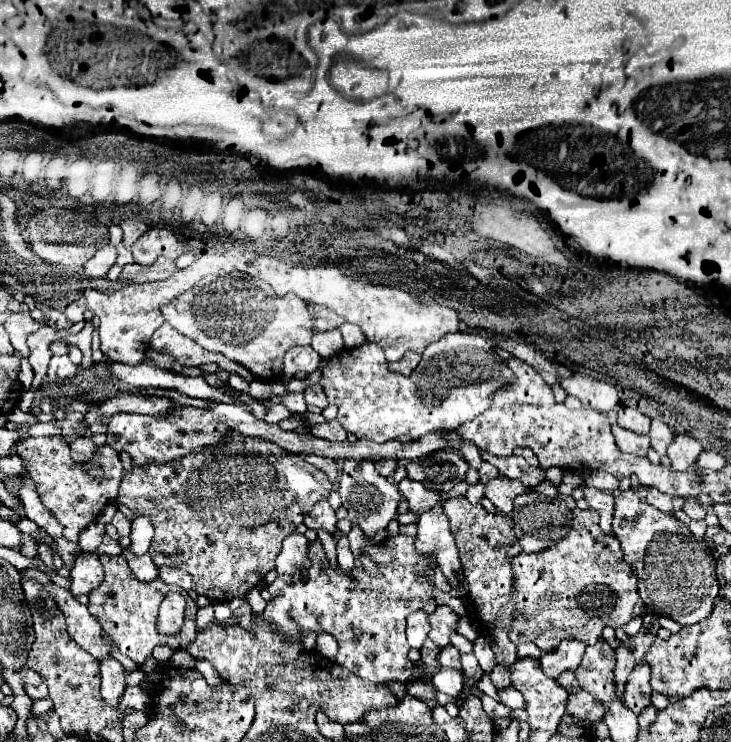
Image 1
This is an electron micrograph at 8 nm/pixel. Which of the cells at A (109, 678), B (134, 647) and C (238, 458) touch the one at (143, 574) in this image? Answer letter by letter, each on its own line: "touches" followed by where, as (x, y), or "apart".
A: apart
B: touches (134, 574)
C: touches (152, 560)

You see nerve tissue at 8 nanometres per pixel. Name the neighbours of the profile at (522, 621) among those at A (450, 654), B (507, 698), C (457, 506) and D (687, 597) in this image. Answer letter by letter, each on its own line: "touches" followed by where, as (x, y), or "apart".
A: apart
B: apart
C: touches (511, 589)
D: touches (633, 569)

